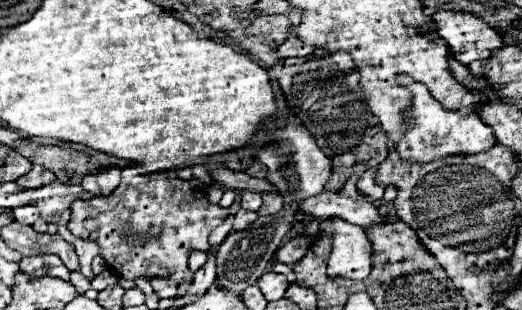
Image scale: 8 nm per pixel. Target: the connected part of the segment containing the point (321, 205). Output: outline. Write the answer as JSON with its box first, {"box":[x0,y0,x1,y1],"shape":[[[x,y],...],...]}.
{"box":[298,163,388,227],"shape":[[[360,163],[354,167],[354,175],[348,179],[348,183],[344,185],[342,191],[338,193],[330,193],[330,191],[324,191],[320,195],[314,195],[314,197],[308,197],[300,203],[298,211],[300,213],[306,213],[314,219],[328,219],[328,217],[340,217],[348,223],[354,223],[358,227],[372,227],[376,223],[386,223],[388,219],[382,217],[376,209],[374,203],[370,203],[368,199],[364,199],[364,195],[358,193],[356,189],[356,181],[360,177],[360,173],[364,171],[366,167]]]}

